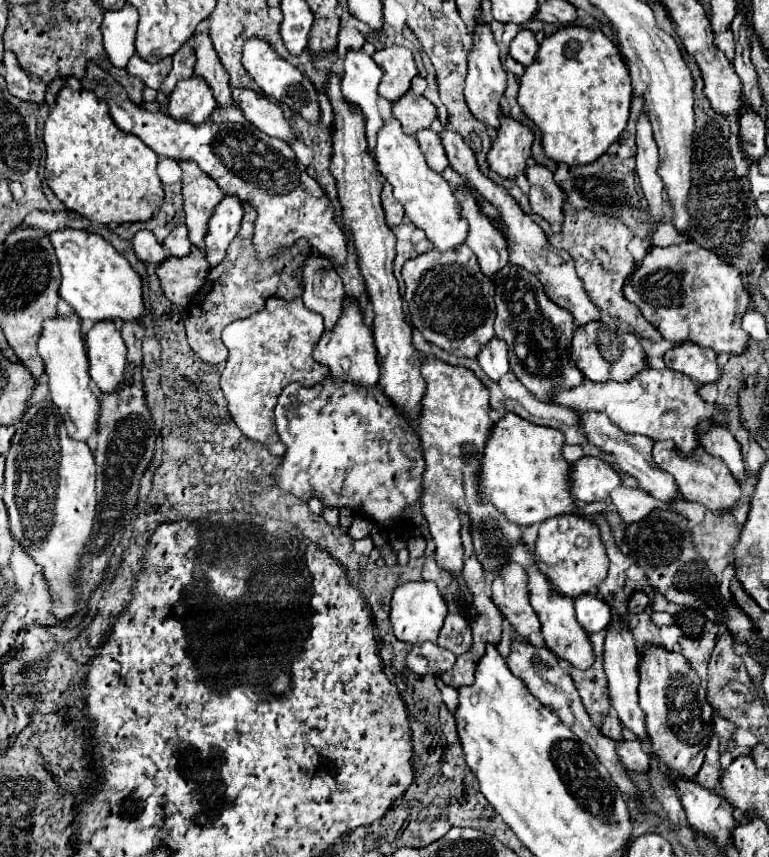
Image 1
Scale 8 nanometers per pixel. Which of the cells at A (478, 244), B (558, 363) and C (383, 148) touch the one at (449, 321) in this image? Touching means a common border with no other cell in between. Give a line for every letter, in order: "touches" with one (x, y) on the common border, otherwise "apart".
A: touches (477, 262)
B: touches (494, 327)
C: touches (449, 248)

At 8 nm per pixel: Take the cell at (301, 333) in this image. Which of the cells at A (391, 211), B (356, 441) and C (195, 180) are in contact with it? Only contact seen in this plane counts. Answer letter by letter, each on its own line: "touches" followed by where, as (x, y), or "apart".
A: apart
B: touches (276, 405)
C: apart

